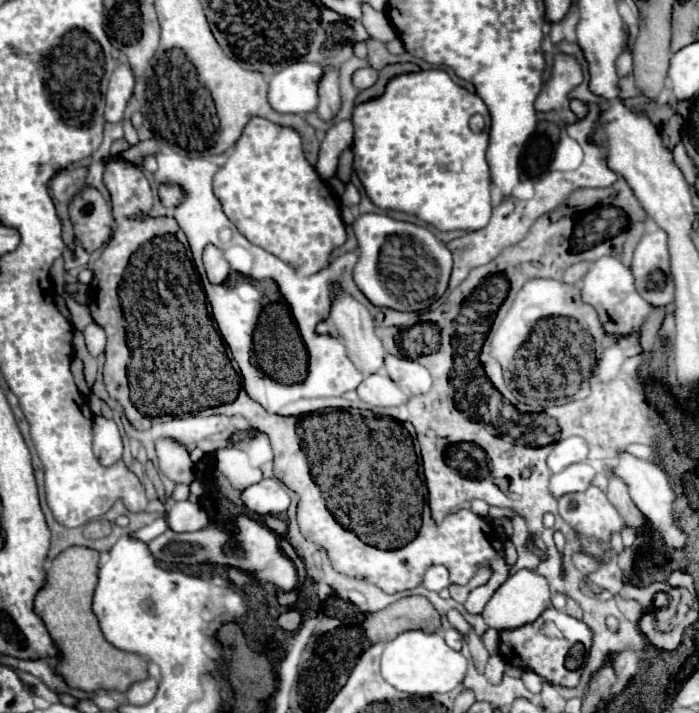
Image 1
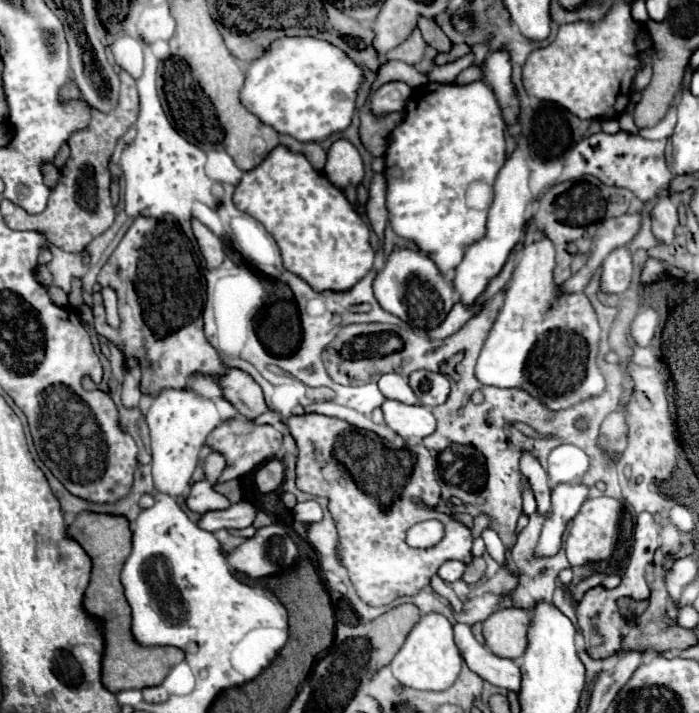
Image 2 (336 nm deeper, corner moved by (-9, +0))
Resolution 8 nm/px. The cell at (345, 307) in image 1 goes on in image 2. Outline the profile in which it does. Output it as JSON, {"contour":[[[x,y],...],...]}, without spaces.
{"contour":[[[384,373],[378,379],[378,387],[380,387],[382,395],[388,397],[388,399],[396,399],[396,401],[402,401],[402,403],[408,403],[408,405],[418,403],[414,391],[408,385],[408,377],[404,377],[404,375]]]}

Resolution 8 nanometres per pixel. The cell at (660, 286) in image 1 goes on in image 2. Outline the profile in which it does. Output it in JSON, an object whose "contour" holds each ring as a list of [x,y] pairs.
{"contour":[[[670,197],[658,199],[652,209],[652,233],[662,245],[670,245],[674,241],[674,229],[678,227],[678,211],[676,203]]]}

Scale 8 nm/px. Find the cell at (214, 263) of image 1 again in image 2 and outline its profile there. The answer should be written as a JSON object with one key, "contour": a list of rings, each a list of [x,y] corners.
{"contour":[[[192,219],[192,229],[194,229],[194,235],[198,239],[198,245],[200,245],[200,251],[206,259],[206,267],[208,269],[216,269],[222,265],[224,261],[224,245],[222,241],[206,227],[202,225],[198,219]]]}

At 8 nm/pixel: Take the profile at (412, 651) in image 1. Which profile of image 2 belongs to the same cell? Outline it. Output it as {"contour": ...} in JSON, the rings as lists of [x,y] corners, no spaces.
{"contour":[[[438,613],[422,615],[422,619],[416,623],[416,627],[408,633],[406,643],[396,653],[390,667],[392,667],[394,677],[410,689],[418,689],[418,691],[444,691],[444,689],[448,689],[456,681],[460,667],[462,667],[462,657],[454,645],[450,621]]]}

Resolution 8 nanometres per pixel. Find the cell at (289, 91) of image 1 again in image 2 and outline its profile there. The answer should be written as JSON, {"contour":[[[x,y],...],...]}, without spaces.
{"contour":[[[284,37],[246,69],[246,83],[242,87],[242,103],[262,123],[272,125],[278,133],[292,135],[298,141],[324,141],[328,135],[344,131],[356,109],[356,91],[362,83],[360,67],[338,47],[314,37]]]}

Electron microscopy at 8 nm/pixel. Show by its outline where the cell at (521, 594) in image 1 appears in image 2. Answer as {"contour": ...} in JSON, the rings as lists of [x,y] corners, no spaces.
{"contour":[[[506,607],[494,611],[484,623],[484,639],[492,653],[498,657],[518,659],[526,651],[526,635],[530,627],[528,609]]]}

